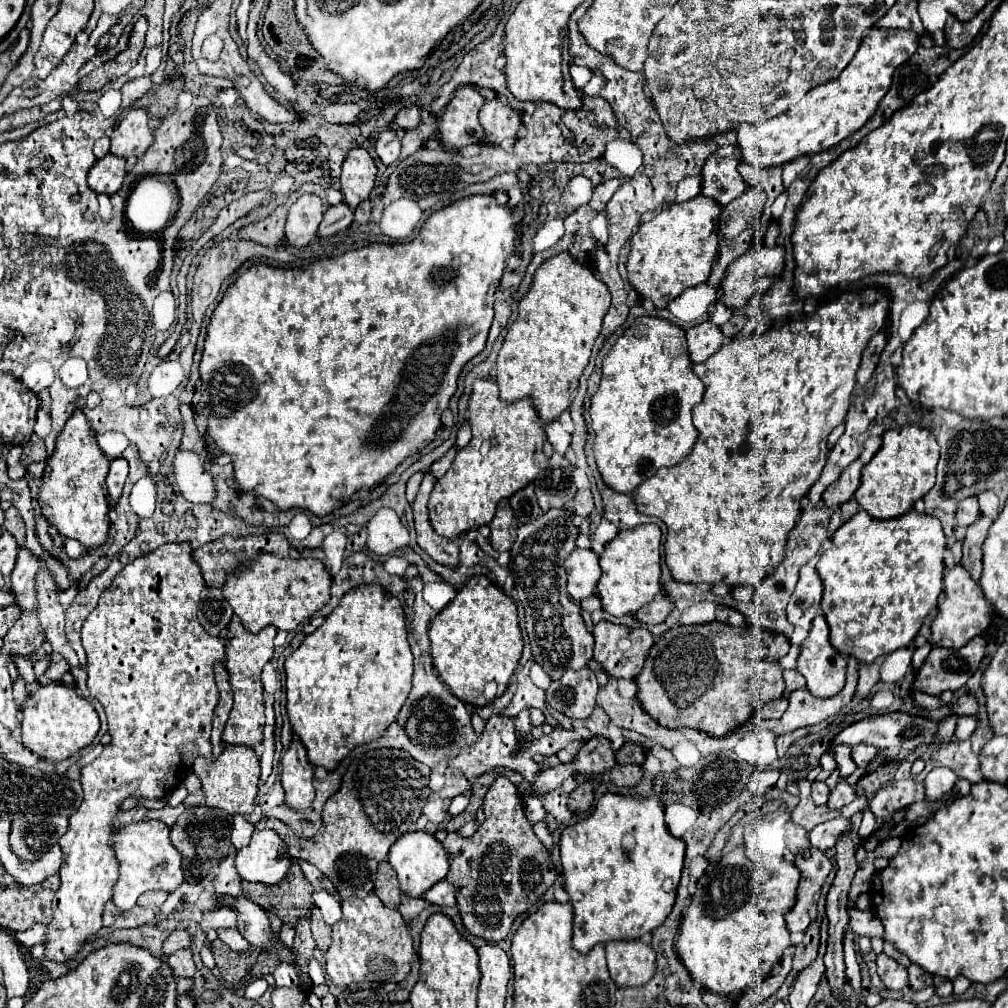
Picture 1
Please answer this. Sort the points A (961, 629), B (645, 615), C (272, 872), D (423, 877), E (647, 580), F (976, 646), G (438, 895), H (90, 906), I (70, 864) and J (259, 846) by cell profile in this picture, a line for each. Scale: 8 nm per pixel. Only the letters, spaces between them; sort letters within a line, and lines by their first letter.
A
B
C J
D
E
F
G
H I

